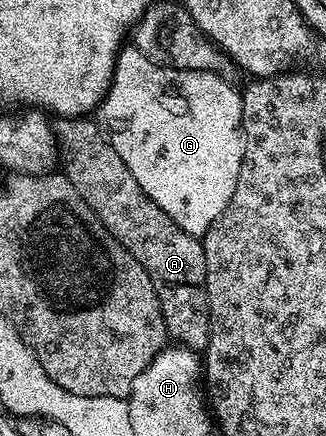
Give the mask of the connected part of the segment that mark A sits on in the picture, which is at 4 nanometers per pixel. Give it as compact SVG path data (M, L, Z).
M59 117L51 123L62 174L67 176L73 189L77 189L85 205L93 209L101 225L105 225L112 237L143 264L158 295L165 293L169 285L175 285L175 289L183 287L185 293L187 283L207 285L207 266L202 242L194 235L186 235L148 195L143 194L133 173L129 173L125 161L121 161L112 140L104 134L100 124L92 119Z

